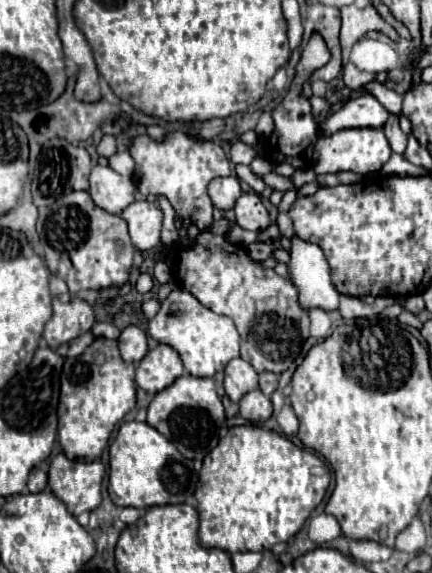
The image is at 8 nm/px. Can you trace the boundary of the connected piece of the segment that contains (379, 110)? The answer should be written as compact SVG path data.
M363 95L343 103L343 107L331 113L321 125L321 135L333 135L339 129L353 129L353 127L383 127L389 113L387 109L371 95Z

